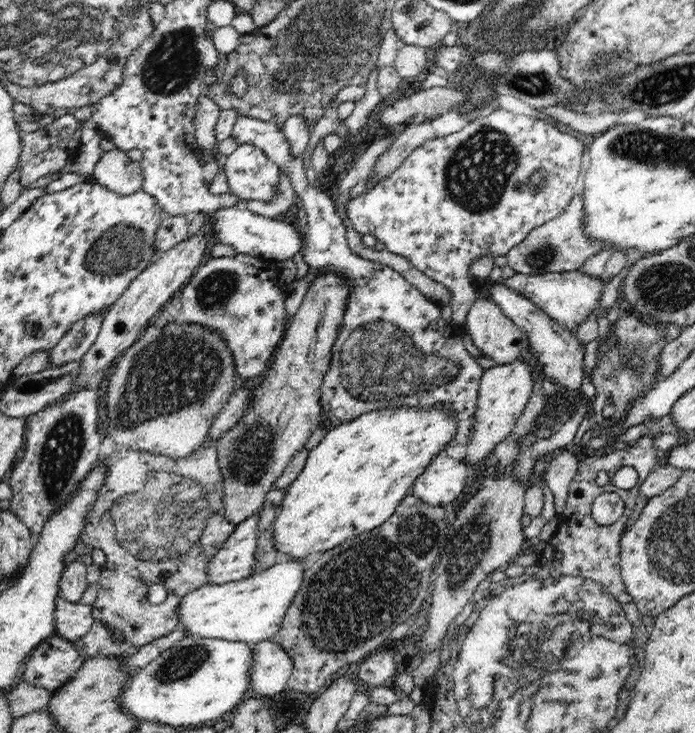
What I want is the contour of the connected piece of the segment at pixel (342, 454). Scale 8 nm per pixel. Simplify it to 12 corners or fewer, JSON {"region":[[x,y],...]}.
{"region":[[393,407],[331,429],[285,489],[276,553],[380,526],[454,440]]}

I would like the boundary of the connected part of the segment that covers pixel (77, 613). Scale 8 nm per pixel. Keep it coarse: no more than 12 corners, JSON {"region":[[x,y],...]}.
{"region":[[55,598],[55,626],[74,642],[92,628],[91,606]]}

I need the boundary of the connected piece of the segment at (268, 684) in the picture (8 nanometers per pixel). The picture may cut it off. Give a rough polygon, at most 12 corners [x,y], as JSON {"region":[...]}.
{"region":[[253,644],[250,695],[281,693],[293,669],[281,644]]}

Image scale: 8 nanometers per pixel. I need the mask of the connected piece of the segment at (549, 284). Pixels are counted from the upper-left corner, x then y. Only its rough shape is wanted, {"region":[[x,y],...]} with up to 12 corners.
{"region":[[580,270],[515,272],[493,283],[525,296],[574,332],[604,282]]}

